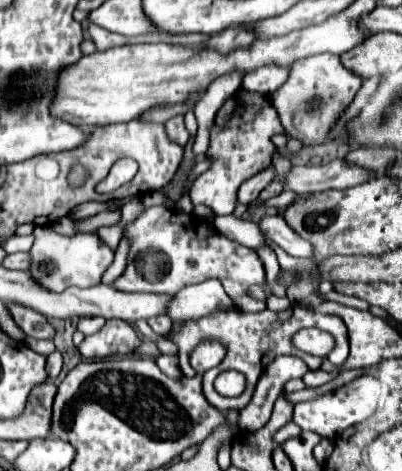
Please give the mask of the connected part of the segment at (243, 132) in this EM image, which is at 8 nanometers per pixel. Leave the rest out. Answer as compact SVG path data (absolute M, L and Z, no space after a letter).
M237 90L237 94L233 94L229 102L225 102L225 106L219 110L215 126L211 128L211 144L207 156L213 158L213 164L193 182L189 190L193 206L203 204L211 208L215 216L231 214L237 202L237 190L241 182L249 180L253 174L271 166L271 156L275 152L275 146L271 142L273 134L285 134L285 132L267 96Z

